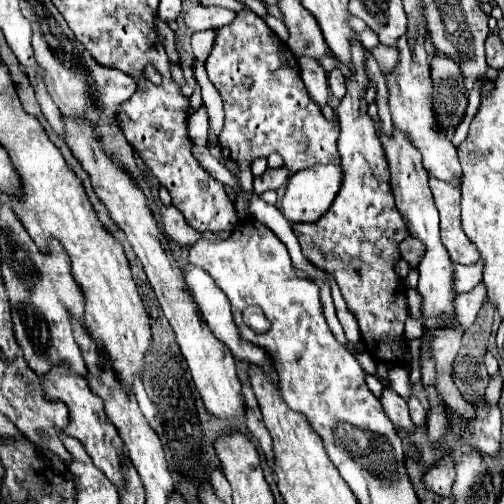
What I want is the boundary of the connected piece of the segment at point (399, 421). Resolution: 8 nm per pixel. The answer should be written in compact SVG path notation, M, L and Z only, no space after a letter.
M383 388L381 404L383 404L385 414L391 418L391 422L393 422L397 428L403 428L403 430L407 430L407 432L417 430L417 426L413 424L413 420L411 420L411 416L409 416L407 402L405 402L397 392L393 392L391 388Z

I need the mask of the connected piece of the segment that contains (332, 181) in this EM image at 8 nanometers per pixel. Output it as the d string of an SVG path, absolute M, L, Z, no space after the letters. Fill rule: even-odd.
M317 166L293 174L281 200L281 214L291 222L319 220L341 188L341 166Z

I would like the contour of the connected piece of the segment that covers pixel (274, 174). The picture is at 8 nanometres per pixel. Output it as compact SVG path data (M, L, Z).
M277 168L277 170L267 170L263 176L257 176L253 180L253 186L257 190L257 196L261 196L265 190L277 190L281 188L289 178L287 168Z

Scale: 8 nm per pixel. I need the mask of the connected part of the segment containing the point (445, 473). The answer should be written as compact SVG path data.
M451 456L442 457L435 464L435 468L431 468L425 476L423 482L429 488L429 491L434 492L438 496L451 496L451 488L453 480L455 480L456 472Z

